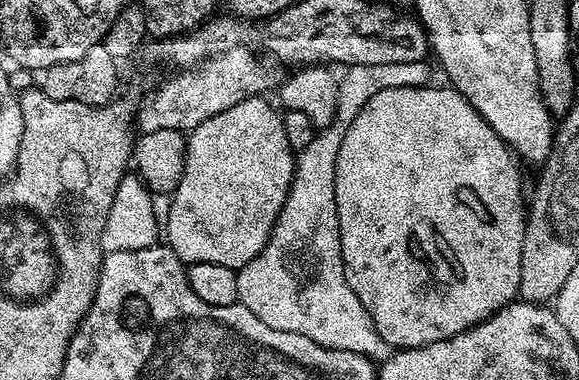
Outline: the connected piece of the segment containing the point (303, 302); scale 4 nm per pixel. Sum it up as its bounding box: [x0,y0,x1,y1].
[238,61,432,361]

